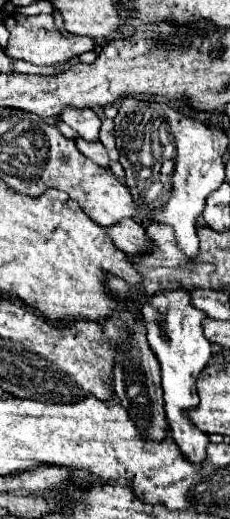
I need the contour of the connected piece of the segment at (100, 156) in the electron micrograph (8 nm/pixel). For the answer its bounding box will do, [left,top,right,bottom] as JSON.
[76,137,110,169]

